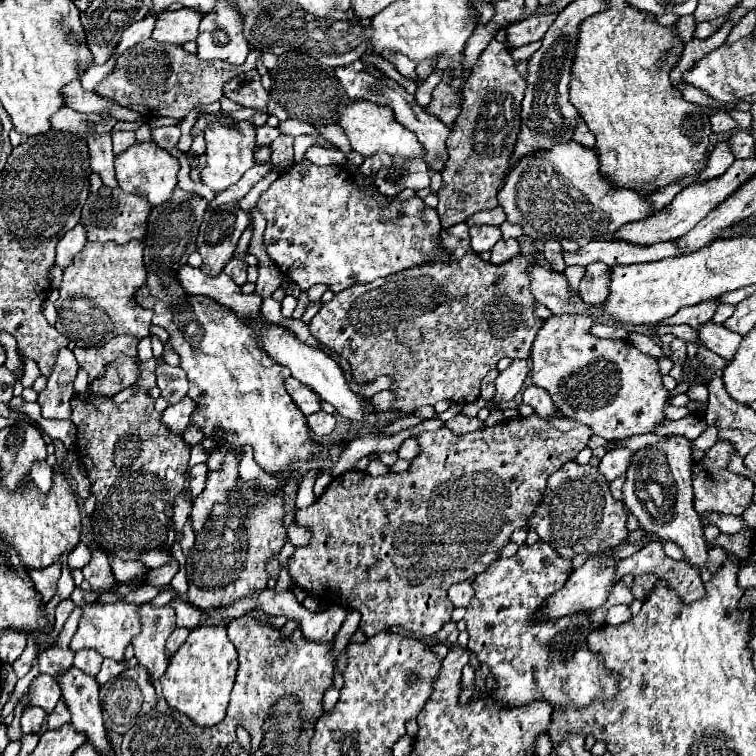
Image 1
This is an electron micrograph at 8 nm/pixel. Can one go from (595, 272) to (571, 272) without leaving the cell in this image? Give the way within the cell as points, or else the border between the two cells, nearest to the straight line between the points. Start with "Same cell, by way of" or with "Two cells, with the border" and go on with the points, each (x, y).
Two cells, with the border (579, 297), (580, 281), (582, 280), (582, 277), (584, 277), (585, 266)

